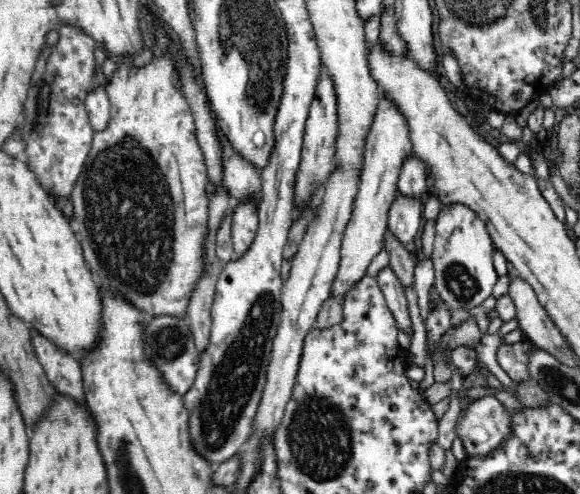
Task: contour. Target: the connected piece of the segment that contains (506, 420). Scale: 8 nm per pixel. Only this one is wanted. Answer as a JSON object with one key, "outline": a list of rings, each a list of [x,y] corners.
{"outline":[[[484,396],[471,403],[465,412],[459,415],[455,430],[468,452],[468,457],[487,459],[500,451],[511,437],[514,431],[514,418],[511,411],[502,405],[496,396]]]}

